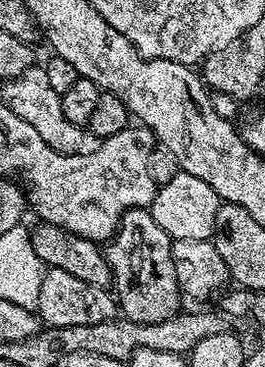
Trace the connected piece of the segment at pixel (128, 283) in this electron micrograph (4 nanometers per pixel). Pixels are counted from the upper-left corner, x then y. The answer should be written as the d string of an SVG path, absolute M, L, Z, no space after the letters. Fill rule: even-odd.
M131 207L121 218L117 231L104 248L105 259L109 262L113 274L112 286L117 287L115 298L119 304L120 314L126 315L129 307L141 307L141 315L149 315L149 319L145 322L147 325L167 321L172 315L178 314L183 307L176 269L170 256L149 255L141 263L141 227L153 226L152 210L145 207ZM149 307L161 307L161 315L157 315L157 311L149 311Z

